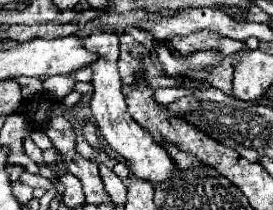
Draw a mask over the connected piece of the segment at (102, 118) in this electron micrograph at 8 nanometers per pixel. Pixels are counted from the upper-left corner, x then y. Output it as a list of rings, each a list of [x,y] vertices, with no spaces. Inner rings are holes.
[[[96,28],[96,30],[92,30],[90,36],[84,38],[84,46],[90,52],[96,52],[100,56],[92,64],[92,70],[94,70],[94,78],[92,78],[94,94],[92,94],[92,102],[90,102],[90,108],[92,108],[92,114],[96,118],[96,124],[100,128],[100,134],[110,144],[110,148],[114,148],[114,152],[130,166],[130,172],[136,178],[146,180],[152,186],[158,186],[158,182],[166,182],[170,176],[176,174],[174,160],[168,156],[168,152],[160,144],[156,144],[152,140],[152,136],[148,132],[144,132],[138,126],[138,122],[134,122],[134,118],[128,114],[126,100],[124,100],[124,96],[120,92],[122,80],[118,76],[118,66],[116,66],[116,60],[118,60],[118,34],[114,30]]]

